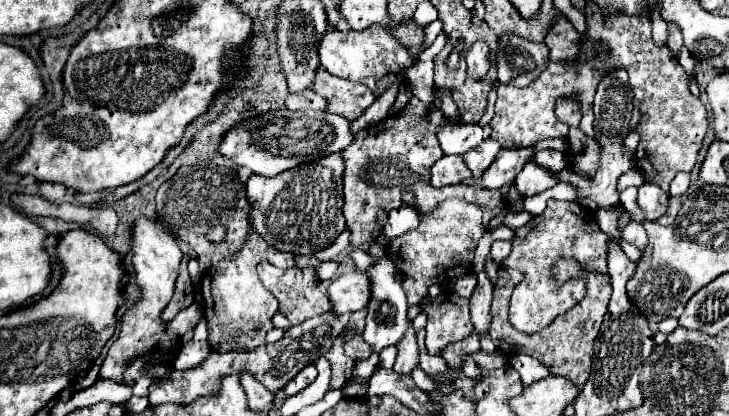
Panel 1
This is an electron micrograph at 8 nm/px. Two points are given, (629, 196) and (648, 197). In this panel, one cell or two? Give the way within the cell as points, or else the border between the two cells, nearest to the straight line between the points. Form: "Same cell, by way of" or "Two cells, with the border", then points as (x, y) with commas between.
Two cells, with the border (638, 188), (637, 205), (643, 210), (646, 220)

